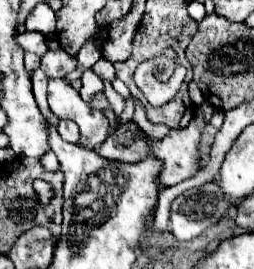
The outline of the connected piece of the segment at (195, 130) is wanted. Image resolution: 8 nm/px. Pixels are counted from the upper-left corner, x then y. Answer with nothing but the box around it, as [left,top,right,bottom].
[146,110,204,186]

